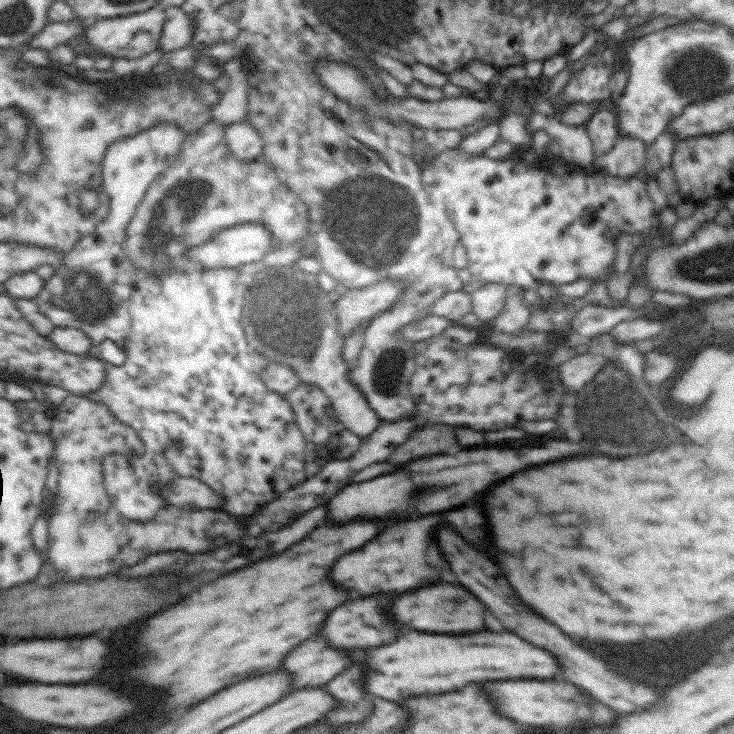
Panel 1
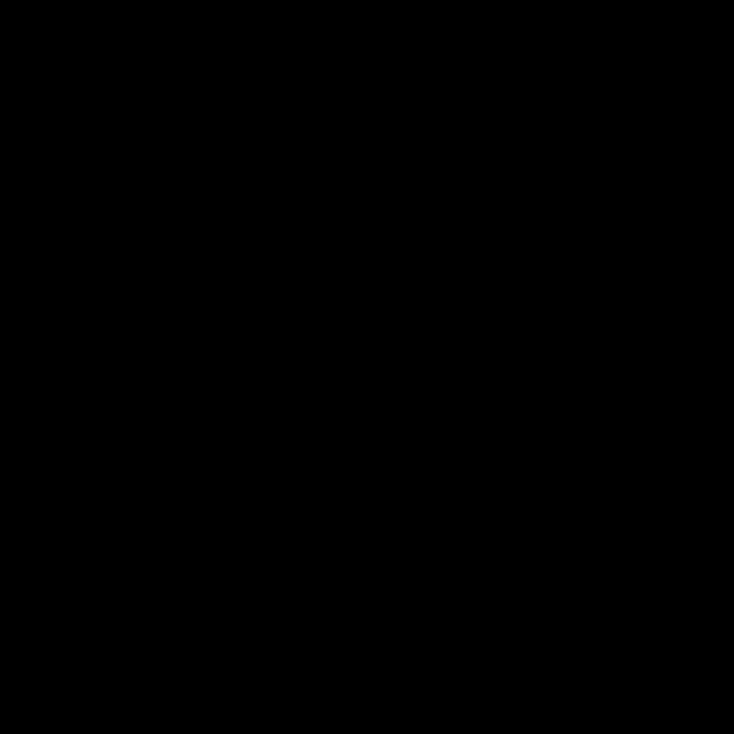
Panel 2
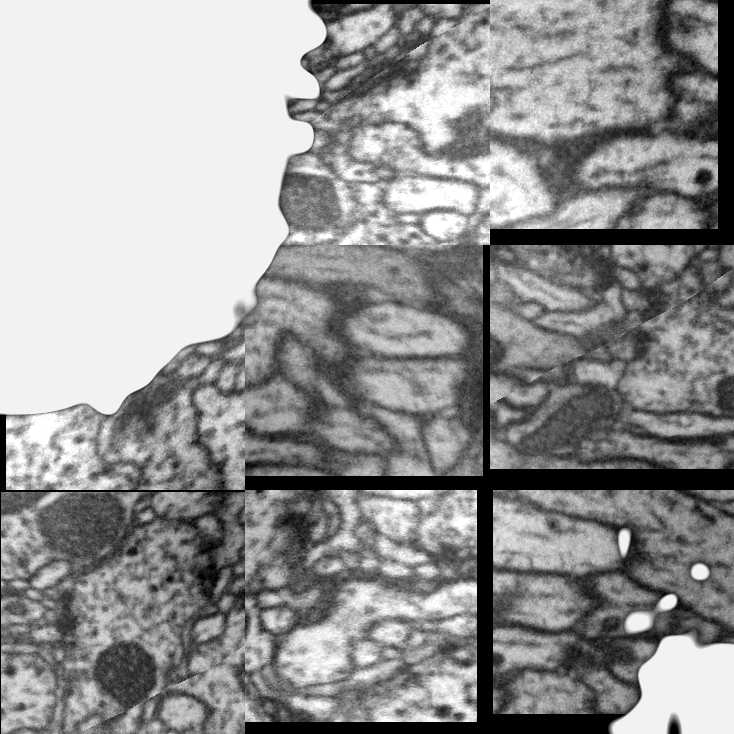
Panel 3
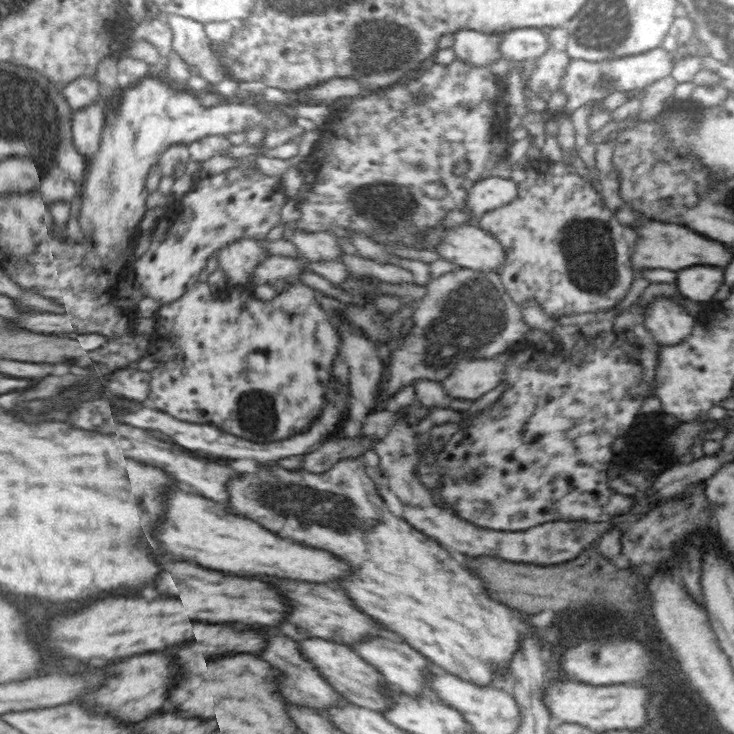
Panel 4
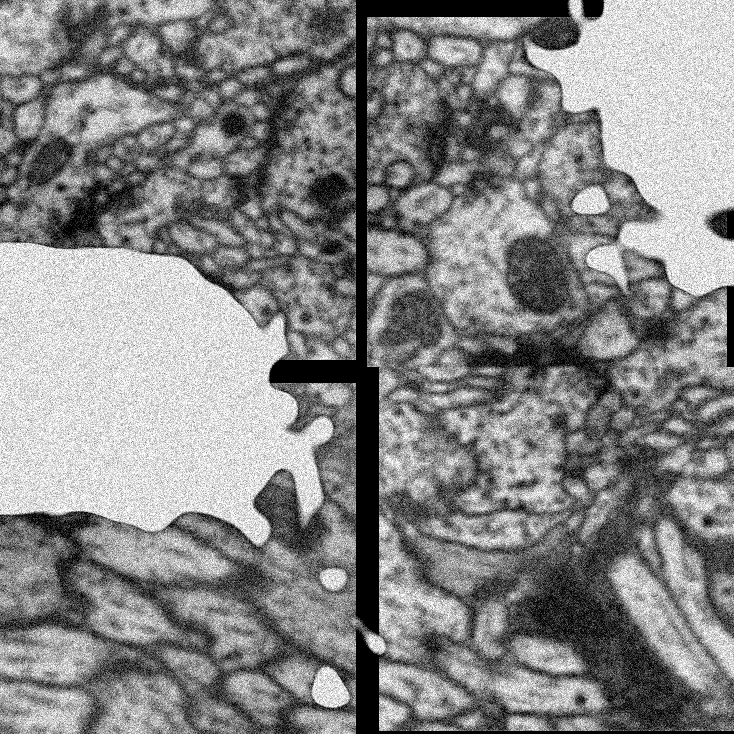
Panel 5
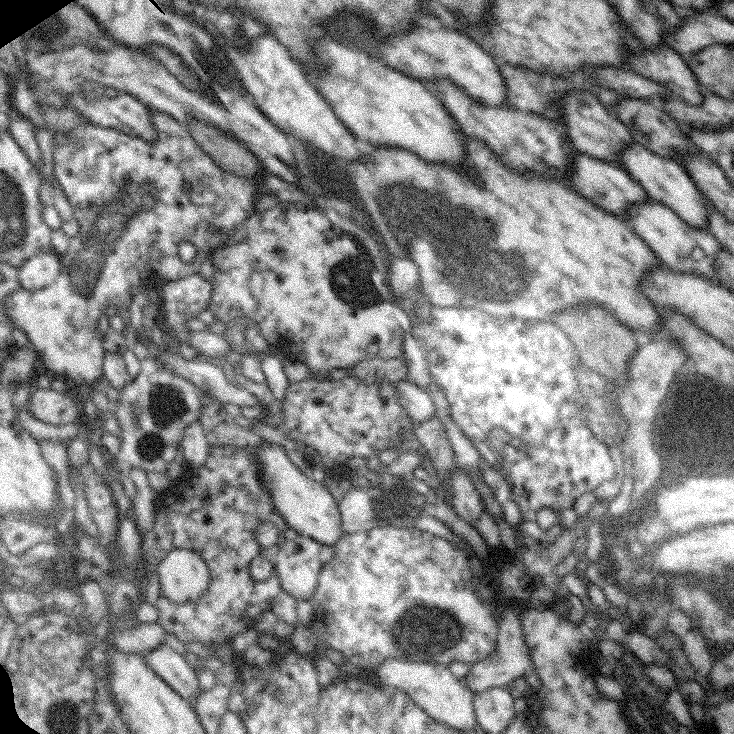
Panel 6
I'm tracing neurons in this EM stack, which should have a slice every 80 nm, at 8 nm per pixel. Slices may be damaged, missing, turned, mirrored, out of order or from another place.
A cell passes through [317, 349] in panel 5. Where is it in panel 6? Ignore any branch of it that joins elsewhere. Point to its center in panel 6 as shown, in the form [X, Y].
[419, 404]

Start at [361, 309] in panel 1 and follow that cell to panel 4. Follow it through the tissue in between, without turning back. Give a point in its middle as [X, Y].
[317, 246]

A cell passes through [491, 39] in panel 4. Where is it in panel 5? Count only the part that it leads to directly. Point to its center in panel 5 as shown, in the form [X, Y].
[407, 47]

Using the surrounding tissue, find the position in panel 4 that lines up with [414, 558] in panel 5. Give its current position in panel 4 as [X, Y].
[448, 574]

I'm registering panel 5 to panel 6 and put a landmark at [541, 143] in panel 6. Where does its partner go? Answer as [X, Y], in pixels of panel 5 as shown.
[215, 641]

